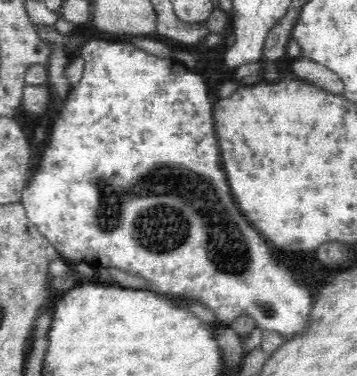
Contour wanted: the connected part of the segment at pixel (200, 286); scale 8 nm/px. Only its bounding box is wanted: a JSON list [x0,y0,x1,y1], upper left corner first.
[20,39,313,341]

